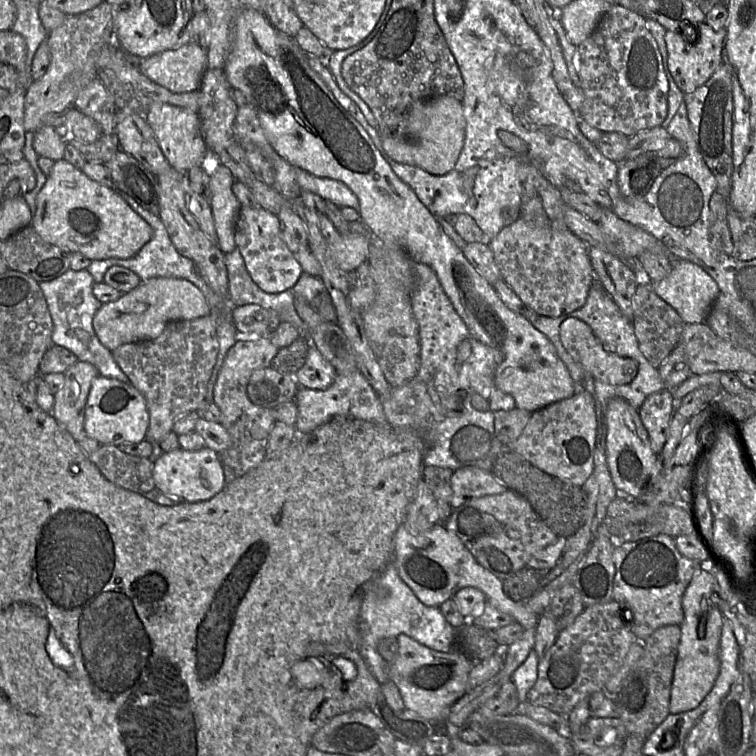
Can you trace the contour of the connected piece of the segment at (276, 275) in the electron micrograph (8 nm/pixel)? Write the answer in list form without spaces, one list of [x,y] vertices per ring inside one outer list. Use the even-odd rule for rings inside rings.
[[[240,207],[234,233],[236,247],[254,283],[267,293],[291,290],[303,274],[300,263],[283,241],[281,231],[277,215],[262,207]]]

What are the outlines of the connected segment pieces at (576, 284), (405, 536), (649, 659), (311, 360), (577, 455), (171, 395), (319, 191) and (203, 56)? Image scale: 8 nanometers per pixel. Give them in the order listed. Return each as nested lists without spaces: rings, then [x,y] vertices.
[[[518,218],[503,227],[489,242],[502,280],[521,301],[540,316],[560,317],[586,303],[595,279],[588,246],[569,229],[556,229],[549,222],[537,225]]]
[[[405,522],[401,524],[394,536],[393,564],[400,578],[427,606],[439,607],[445,600],[453,598],[461,588],[475,587],[485,594],[489,603],[511,615],[524,630],[534,628],[537,624],[538,615],[523,602],[509,598],[503,591],[502,580],[480,565],[462,541],[445,528],[444,523],[437,523],[425,531],[409,530]]]
[[[680,625],[656,629],[643,642],[643,654],[622,681],[619,691],[607,694],[616,705],[627,735],[640,735],[646,739],[670,714],[671,685],[680,637]]]
[[[309,342],[304,365],[293,376],[299,387],[314,390],[328,388],[336,378],[333,366]]]
[[[589,392],[575,393],[533,413],[521,435],[506,448],[563,481],[582,486],[594,469],[597,421]]]
[[[207,315],[194,320],[171,322],[167,325],[162,334],[155,340],[124,344],[112,352],[112,356],[115,362],[123,371],[123,373],[128,377],[130,384],[133,385],[144,396],[146,400],[147,409],[149,413],[149,429],[147,432],[146,440],[160,443],[170,432],[173,431],[173,426],[178,419],[191,412],[197,411],[200,408],[200,406],[204,402],[206,402],[205,397],[207,392],[207,384],[210,379],[211,372],[217,358],[218,348],[219,343],[216,335],[216,328],[212,317],[210,315]]]
[[[296,168],[296,179],[300,188],[313,192],[338,207],[351,207],[358,211],[359,201],[344,183],[325,177],[317,177],[304,169]]]
[[[192,41],[178,49],[163,51],[142,59],[138,66],[143,75],[174,93],[187,93],[198,90],[207,68],[207,52]]]

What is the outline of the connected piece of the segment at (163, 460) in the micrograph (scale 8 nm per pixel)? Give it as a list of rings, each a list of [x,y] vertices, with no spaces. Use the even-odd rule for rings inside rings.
[[[204,447],[198,451],[178,449],[164,453],[153,465],[155,488],[166,496],[172,496],[180,502],[199,502],[212,498],[226,485],[223,463],[219,454]]]

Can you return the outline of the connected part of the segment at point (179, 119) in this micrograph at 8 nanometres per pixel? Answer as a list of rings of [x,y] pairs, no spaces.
[[[154,102],[146,115],[146,122],[170,165],[182,174],[196,166],[201,166],[209,149],[204,141],[201,120],[198,113],[166,103]]]

